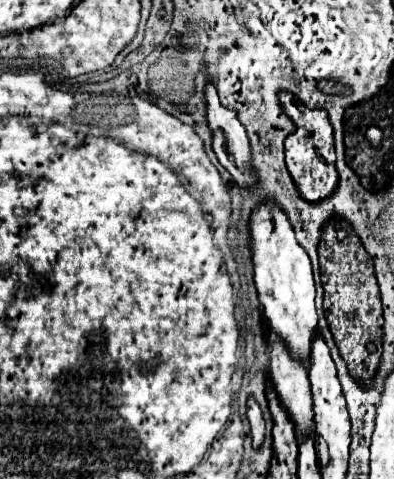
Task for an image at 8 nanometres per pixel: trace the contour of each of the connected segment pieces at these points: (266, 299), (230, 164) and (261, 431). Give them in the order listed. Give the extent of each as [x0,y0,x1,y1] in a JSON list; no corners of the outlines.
[[249,203,317,361],[203,81,257,187],[247,397,265,449]]

